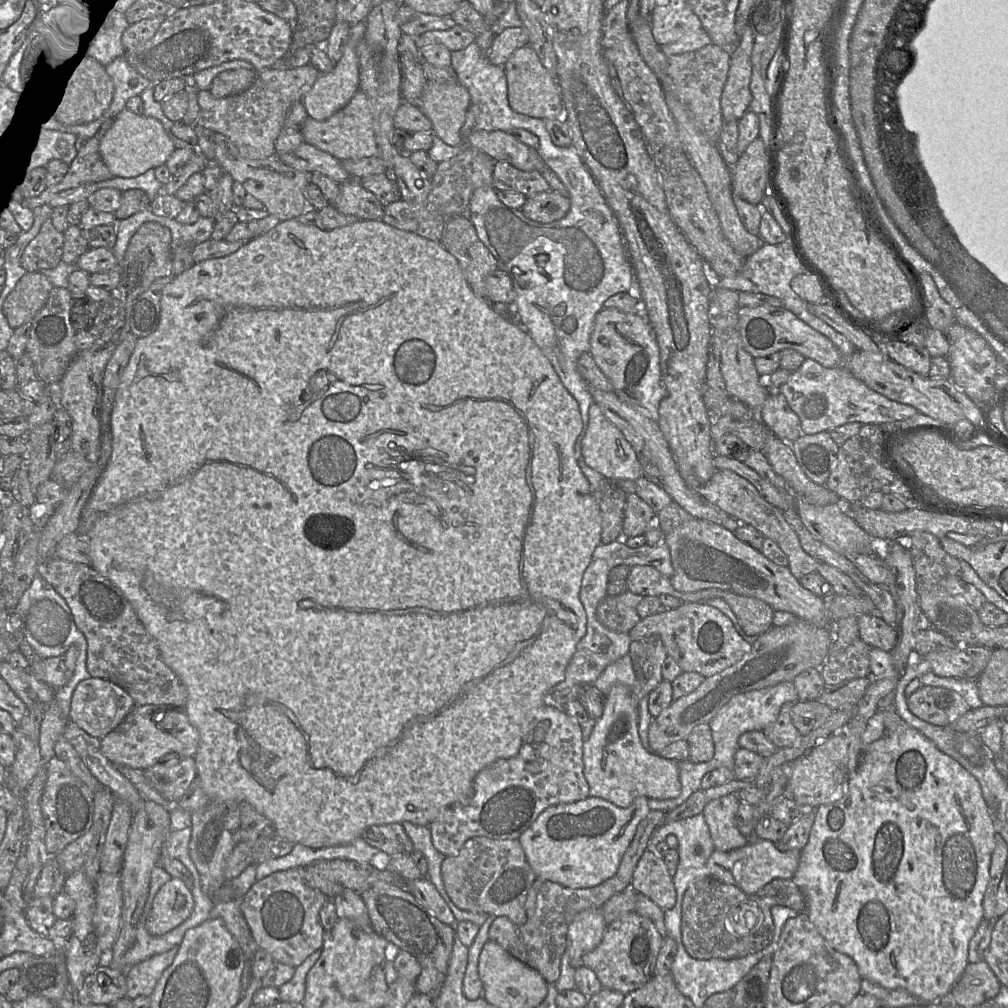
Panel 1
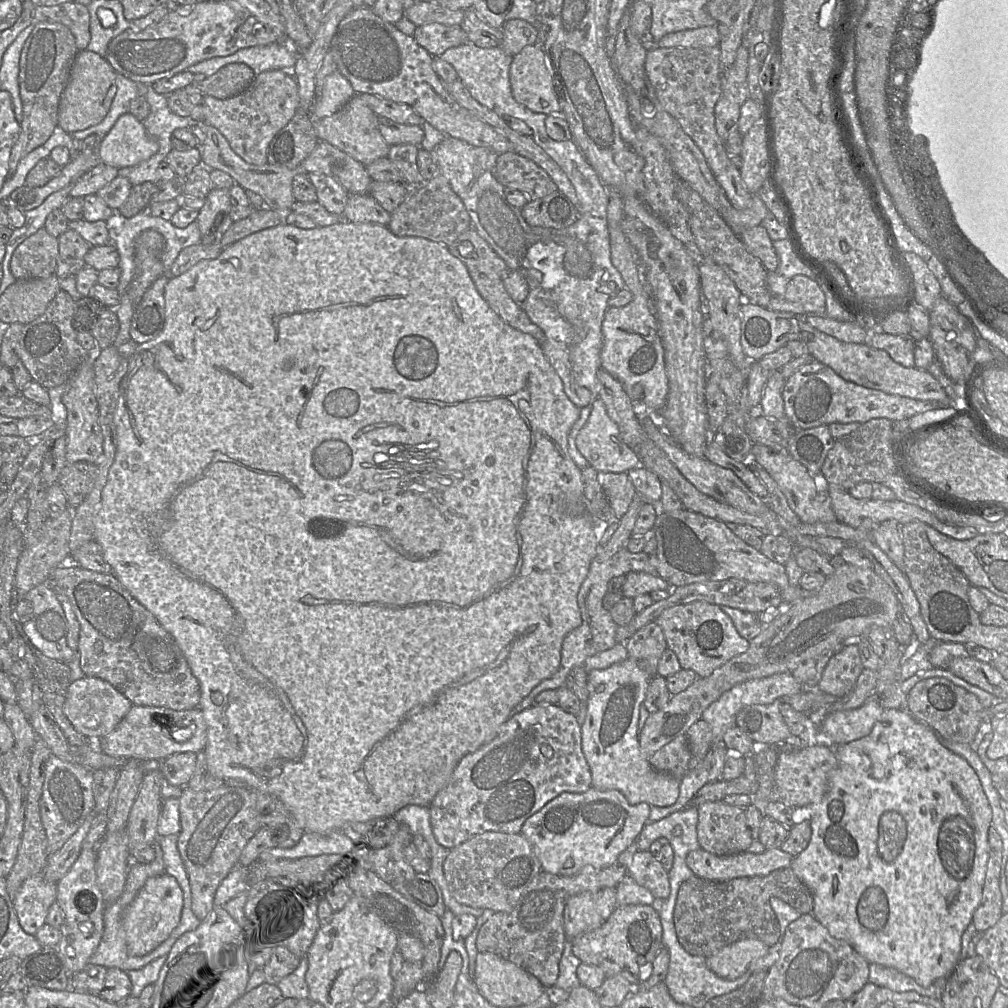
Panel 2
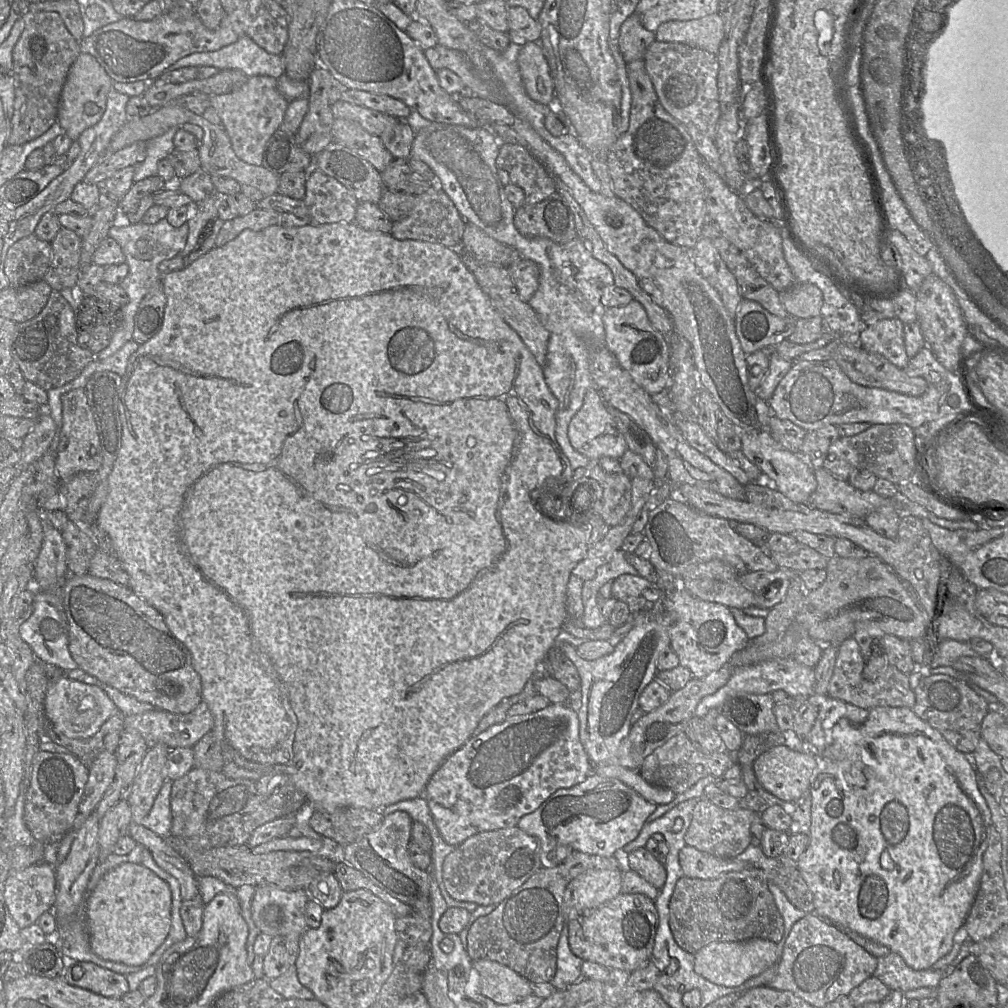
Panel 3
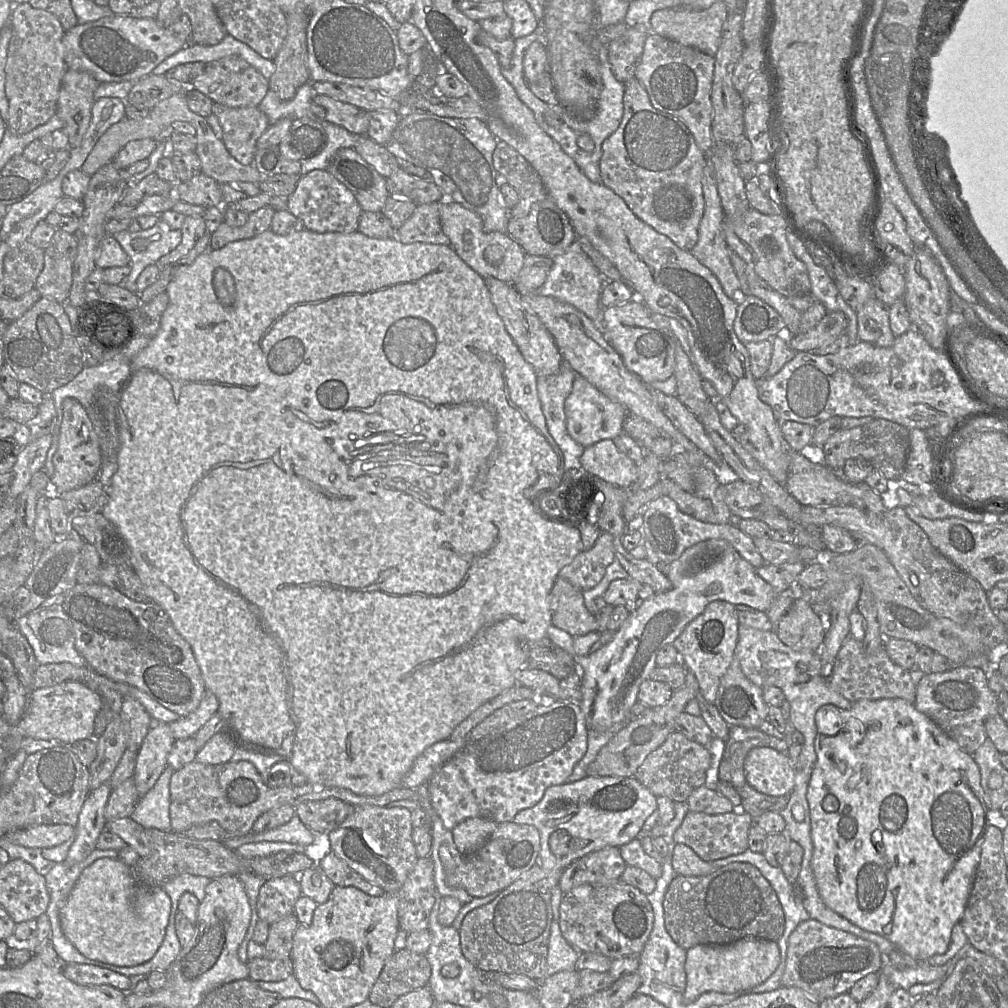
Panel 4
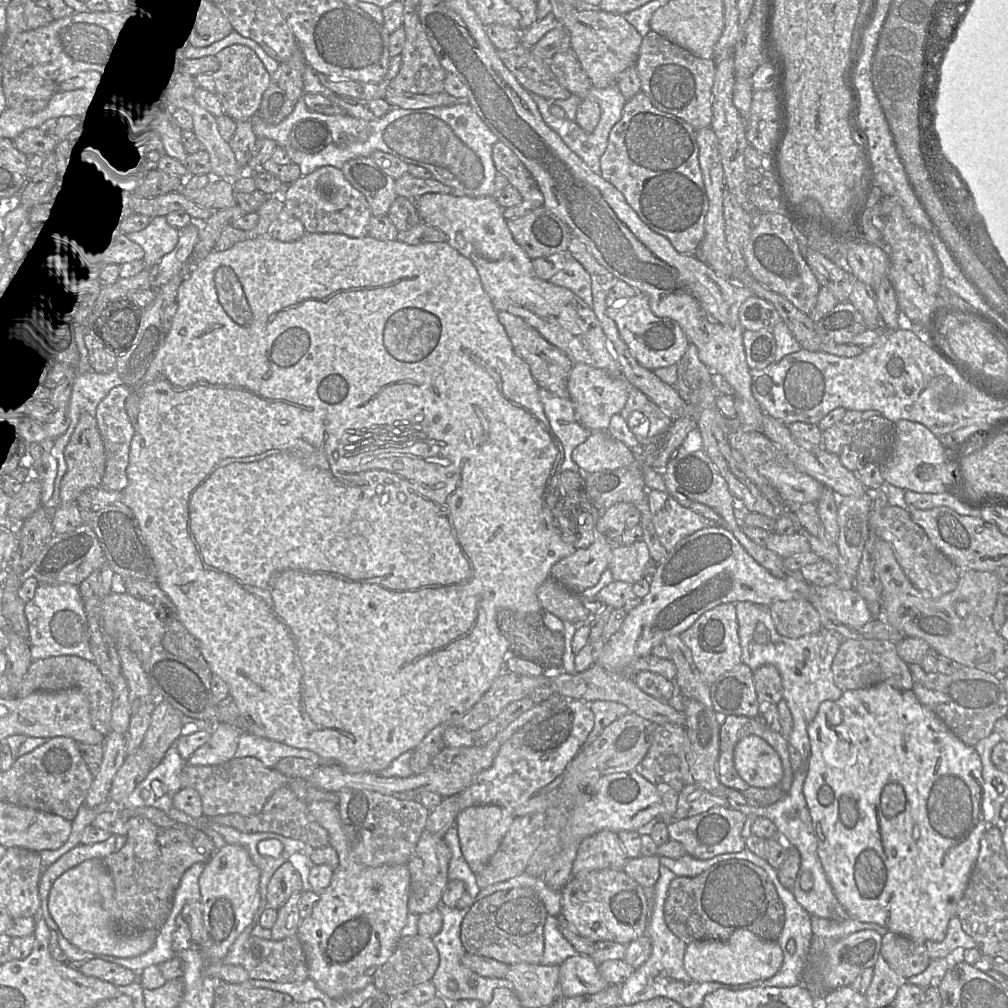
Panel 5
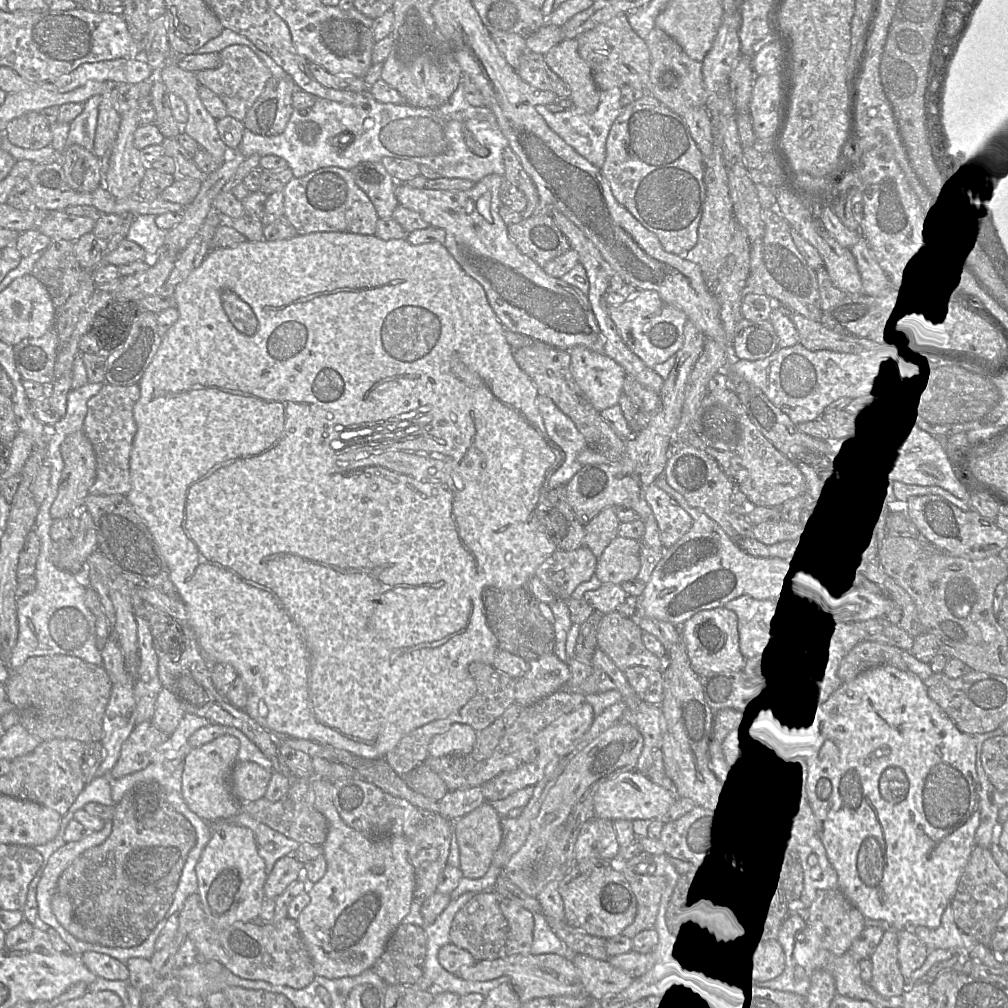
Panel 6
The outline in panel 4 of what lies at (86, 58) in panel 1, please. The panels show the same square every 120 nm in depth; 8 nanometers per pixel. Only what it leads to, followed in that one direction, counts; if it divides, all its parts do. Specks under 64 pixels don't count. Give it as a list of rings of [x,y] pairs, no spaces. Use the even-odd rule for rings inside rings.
[[[69,69],[62,78],[56,115],[63,121],[68,135],[69,149],[81,145],[92,118],[94,93],[100,83],[87,72]]]

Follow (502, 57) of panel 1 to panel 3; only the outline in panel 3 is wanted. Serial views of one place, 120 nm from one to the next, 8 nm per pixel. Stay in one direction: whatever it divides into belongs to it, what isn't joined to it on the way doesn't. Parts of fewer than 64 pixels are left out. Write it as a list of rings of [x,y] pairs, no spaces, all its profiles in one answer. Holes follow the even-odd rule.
[[[509,7],[507,10],[508,36],[510,42],[520,46],[529,42],[538,42],[541,26],[537,20],[530,17],[522,7]]]

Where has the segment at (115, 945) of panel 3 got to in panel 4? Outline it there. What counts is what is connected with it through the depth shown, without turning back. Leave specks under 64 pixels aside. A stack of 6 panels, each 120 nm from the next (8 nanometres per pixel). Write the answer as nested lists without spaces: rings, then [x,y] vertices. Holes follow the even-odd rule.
[[[100,858],[86,867],[80,874],[69,896],[59,909],[60,926],[65,937],[85,957],[120,967],[129,967],[143,964],[153,958],[161,946],[169,923],[172,901],[163,887],[145,887],[134,874],[133,867],[128,866],[118,858]]]

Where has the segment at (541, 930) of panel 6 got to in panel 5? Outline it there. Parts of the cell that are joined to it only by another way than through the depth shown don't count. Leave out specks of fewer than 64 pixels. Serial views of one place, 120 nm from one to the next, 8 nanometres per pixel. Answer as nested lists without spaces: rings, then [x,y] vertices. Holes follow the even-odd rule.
[[[548,915],[544,925],[542,965],[560,965],[567,958],[580,955],[564,938],[559,929],[559,918]]]

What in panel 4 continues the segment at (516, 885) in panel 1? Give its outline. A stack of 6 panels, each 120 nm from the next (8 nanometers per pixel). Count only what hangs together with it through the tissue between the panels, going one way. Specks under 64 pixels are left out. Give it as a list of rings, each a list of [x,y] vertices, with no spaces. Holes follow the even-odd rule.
[[[511,821],[499,824],[480,849],[467,856],[461,856],[460,861],[453,859],[446,846],[441,846],[439,854],[449,886],[464,889],[473,897],[485,897],[496,891],[501,892],[523,873],[537,865],[539,851],[538,829],[532,825]]]

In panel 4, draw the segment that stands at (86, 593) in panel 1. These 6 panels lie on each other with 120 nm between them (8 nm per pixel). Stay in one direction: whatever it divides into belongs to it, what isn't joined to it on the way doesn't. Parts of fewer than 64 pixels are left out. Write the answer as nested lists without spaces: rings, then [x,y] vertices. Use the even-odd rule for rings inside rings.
[[[77,583],[70,591],[68,591],[64,595],[65,600],[63,606],[73,626],[75,635],[75,648],[77,652],[88,662],[90,669],[114,681],[115,683],[126,683],[130,686],[138,688],[139,690],[149,695],[152,699],[160,703],[162,706],[177,713],[180,717],[184,717],[193,713],[199,707],[206,692],[205,681],[203,679],[200,667],[196,661],[190,644],[177,632],[170,619],[170,616],[161,605],[155,602],[137,602],[120,593],[118,590],[101,583]]]

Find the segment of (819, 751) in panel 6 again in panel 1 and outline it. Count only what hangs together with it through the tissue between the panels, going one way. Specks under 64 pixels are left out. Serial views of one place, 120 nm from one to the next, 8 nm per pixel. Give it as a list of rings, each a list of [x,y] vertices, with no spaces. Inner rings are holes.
[[[893,708],[884,712],[884,726],[885,735],[864,747],[861,761],[849,779],[843,797],[834,803],[817,807],[809,840],[800,852],[799,865],[792,881],[804,894],[810,921],[835,950],[855,961],[862,979],[890,990],[904,989],[926,1004],[937,1003],[962,976],[969,963],[969,942],[984,919],[983,898],[989,883],[990,863],[995,847],[995,818],[988,810],[978,780],[906,723]]]

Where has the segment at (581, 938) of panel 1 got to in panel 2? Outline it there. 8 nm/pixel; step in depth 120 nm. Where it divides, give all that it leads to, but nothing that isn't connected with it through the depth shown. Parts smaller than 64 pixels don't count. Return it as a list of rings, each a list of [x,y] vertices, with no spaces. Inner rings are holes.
[[[615,887],[570,897],[564,909],[566,940],[599,928],[616,908]]]

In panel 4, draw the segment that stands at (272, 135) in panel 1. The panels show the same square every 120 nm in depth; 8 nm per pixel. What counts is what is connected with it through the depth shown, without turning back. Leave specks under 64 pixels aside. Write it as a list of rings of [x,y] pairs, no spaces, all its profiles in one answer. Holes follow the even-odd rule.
[[[213,102],[212,113],[216,115],[223,130],[222,141],[228,152],[243,165],[253,164],[257,150],[256,142],[263,132],[270,126],[267,115],[259,107],[228,107]]]

